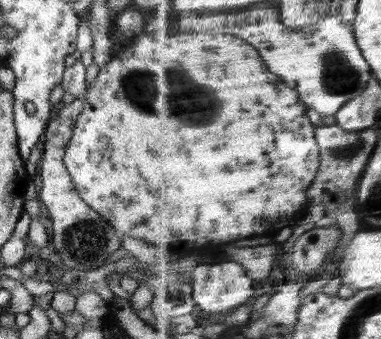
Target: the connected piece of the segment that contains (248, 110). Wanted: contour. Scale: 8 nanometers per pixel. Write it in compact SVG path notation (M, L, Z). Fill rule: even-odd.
M179 25L169 39L165 33L161 34L160 39L153 39L145 34L137 36L129 46L115 53L115 57L99 70L97 77L91 82L89 88L86 88L87 101L83 103L83 109L75 120L73 134L65 148L63 158L63 163L75 184L79 197L109 223L118 234L149 241L149 243L173 243L175 229L177 229L177 235L181 241L195 241L199 247L203 247L209 243L211 245L231 243L231 241L239 241L239 239L259 235L259 233L269 233L269 231L277 233L285 227L294 228L310 203L310 187L322 166L322 151L316 138L317 127L307 116L309 107L302 101L299 91L289 87L280 75L275 75L265 61L266 59L263 59L258 47L247 43L245 39L239 39L237 35L189 33ZM171 71L187 71L199 85L205 85L205 71L215 71L215 73L207 73L207 87L211 87L217 93L217 99L221 99L225 105L215 121L211 121L207 125L185 125L179 117L149 113L147 105L151 101L155 101L155 97L171 97L173 95ZM139 99L147 99L147 101L141 105Z

